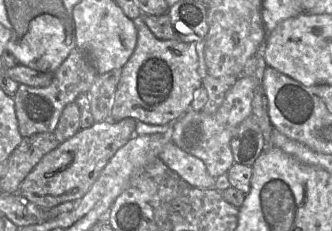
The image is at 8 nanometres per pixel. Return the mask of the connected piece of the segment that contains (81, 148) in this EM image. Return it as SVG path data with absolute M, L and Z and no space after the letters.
M133 118L121 121L110 119L80 129L42 157L22 182L19 193L43 210L50 210L64 202L79 201L92 187L109 160L135 135L136 123Z

